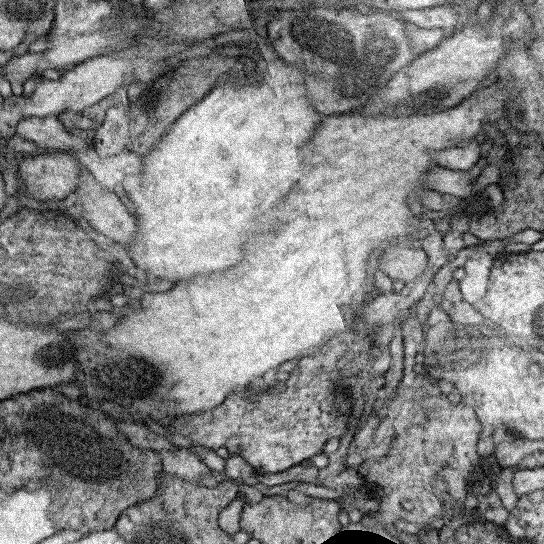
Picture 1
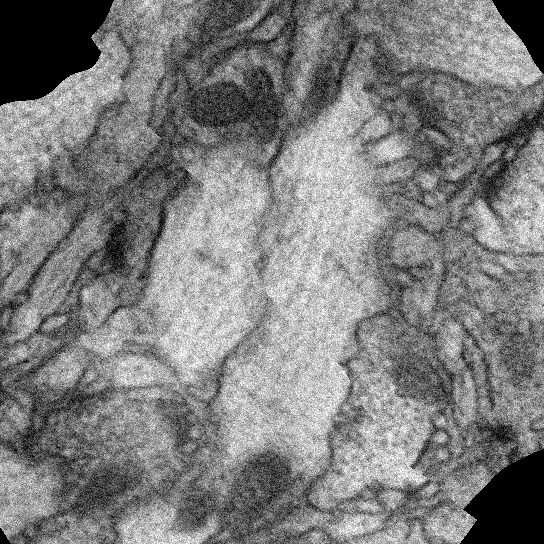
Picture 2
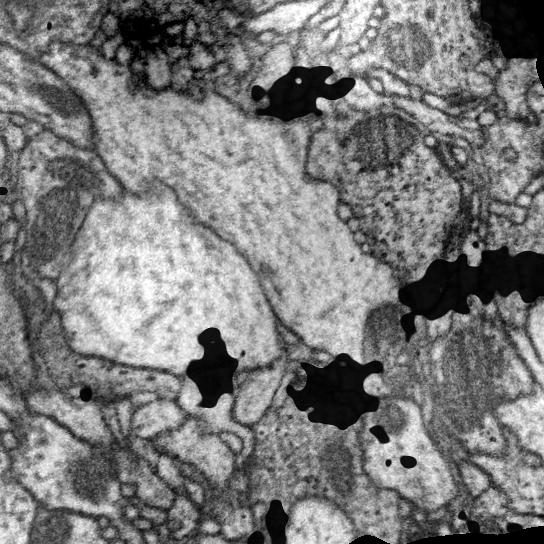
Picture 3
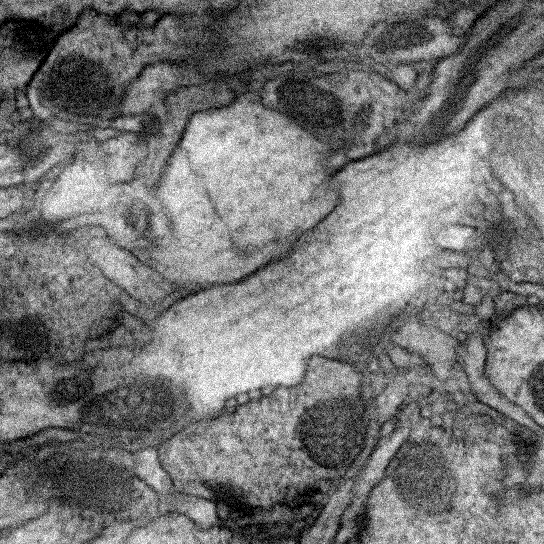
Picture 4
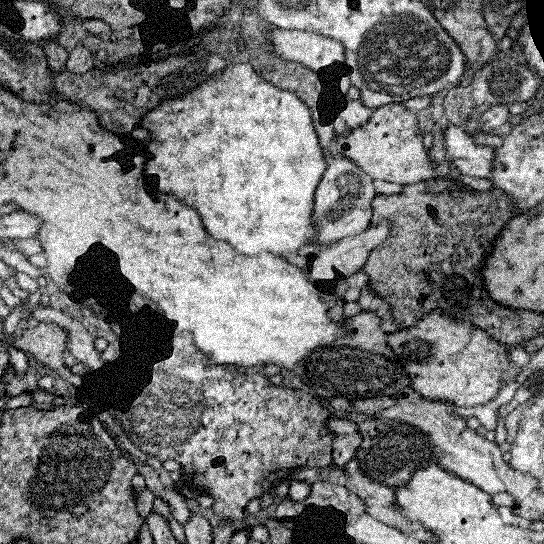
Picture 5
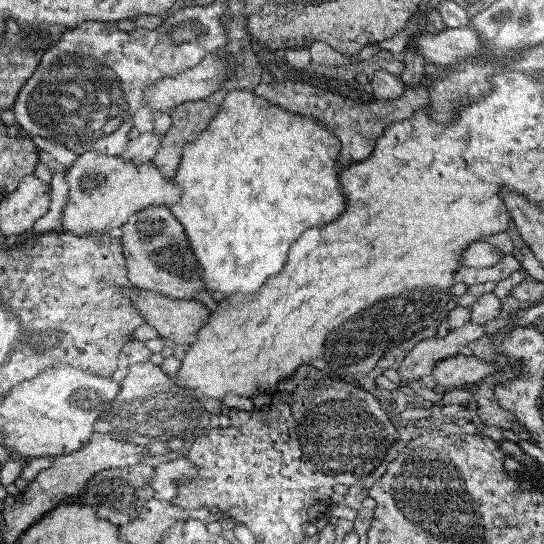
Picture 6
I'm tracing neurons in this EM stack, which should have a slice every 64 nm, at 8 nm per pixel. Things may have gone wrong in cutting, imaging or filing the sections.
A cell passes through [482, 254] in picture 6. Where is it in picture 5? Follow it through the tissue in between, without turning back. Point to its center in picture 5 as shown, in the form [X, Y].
[18, 225]

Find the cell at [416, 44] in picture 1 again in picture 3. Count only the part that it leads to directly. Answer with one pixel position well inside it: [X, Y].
[32, 128]

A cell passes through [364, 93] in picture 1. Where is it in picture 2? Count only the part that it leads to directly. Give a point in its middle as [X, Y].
[245, 97]

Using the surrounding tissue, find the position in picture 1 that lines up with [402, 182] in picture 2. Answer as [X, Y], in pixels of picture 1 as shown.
[442, 214]

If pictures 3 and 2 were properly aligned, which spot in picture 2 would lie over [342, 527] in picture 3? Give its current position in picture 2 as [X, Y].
[51, 506]

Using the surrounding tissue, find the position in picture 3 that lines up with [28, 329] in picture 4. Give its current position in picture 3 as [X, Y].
[331, 452]

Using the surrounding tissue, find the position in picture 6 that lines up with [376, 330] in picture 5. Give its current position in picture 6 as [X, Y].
[122, 380]

